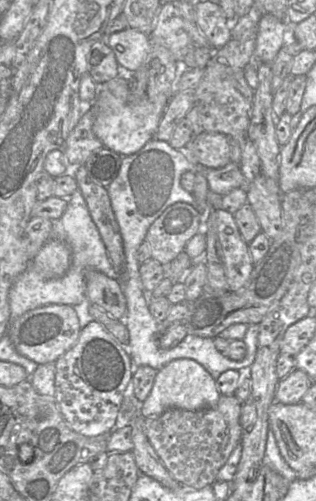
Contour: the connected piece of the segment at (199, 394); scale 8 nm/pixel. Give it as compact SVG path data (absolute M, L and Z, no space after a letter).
M176 359L157 371L150 394L143 403L139 403L139 410L145 418L153 418L172 408L190 411L209 409L216 406L220 396L216 380L201 364L192 359Z

